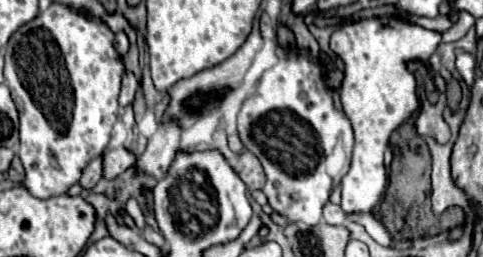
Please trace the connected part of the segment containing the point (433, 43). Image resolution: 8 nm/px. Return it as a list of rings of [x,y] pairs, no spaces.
[[[395,16],[365,18],[359,22],[343,24],[331,34],[331,50],[345,64],[343,82],[339,88],[341,106],[355,134],[351,170],[341,180],[341,208],[347,214],[371,212],[373,206],[381,200],[387,186],[383,154],[389,136],[419,108],[419,98],[415,92],[417,82],[415,76],[407,70],[407,62],[427,60],[439,42],[441,34],[405,20],[397,20]]]

